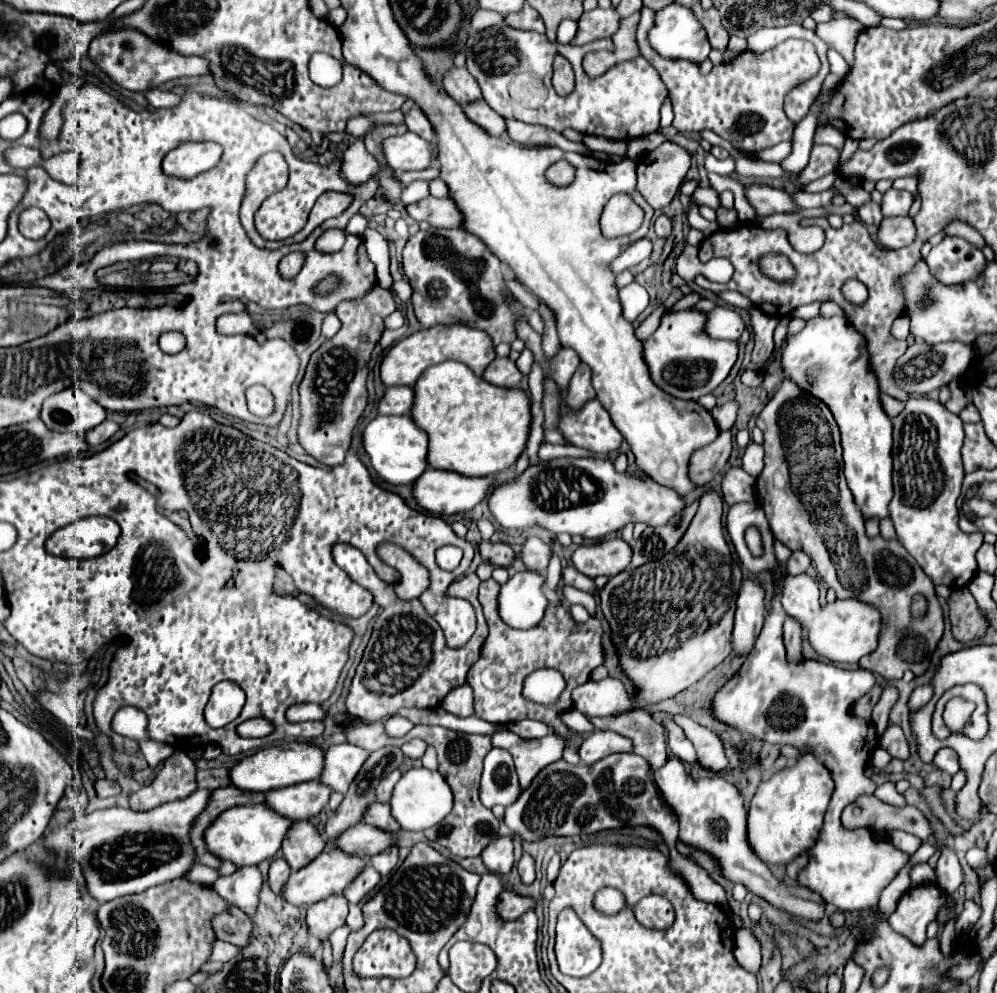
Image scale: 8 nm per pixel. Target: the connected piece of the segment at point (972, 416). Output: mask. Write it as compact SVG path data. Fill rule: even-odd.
M968 403L960 413L958 417L964 421L964 423L978 423L980 421L980 415L978 415L978 409L974 403Z

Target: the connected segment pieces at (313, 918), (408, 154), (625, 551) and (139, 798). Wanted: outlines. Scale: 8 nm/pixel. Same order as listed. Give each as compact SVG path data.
M332 895L332 899L314 903L306 911L308 933L314 935L320 943L324 943L338 927L346 925L346 915L348 915L348 901L344 899L344 895Z
M408 131L404 135L388 137L384 141L384 155L394 171L422 171L436 159L436 145Z
M620 537L606 539L596 545L588 545L588 547L580 545L576 553L572 555L572 561L580 573L592 579L600 575L614 577L630 567L632 547Z
M174 751L164 761L156 779L130 797L130 807L134 811L148 811L160 803L184 799L198 789L194 775L194 761L184 751Z

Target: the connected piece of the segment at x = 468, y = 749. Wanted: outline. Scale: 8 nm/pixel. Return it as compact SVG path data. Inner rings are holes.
M416 725L404 739L414 739L414 737L424 739L428 745L432 745L438 751L438 765L440 765L438 769L446 777L454 793L452 815L448 815L448 819L444 819L442 825L436 825L424 831L424 835L428 837L428 841L434 841L440 847L446 847L456 857L480 857L480 853L492 841L498 839L498 827L500 827L494 813L486 809L478 799L482 763L488 751L492 749L490 735L468 735L468 733L458 733L458 731L434 727L434 725Z

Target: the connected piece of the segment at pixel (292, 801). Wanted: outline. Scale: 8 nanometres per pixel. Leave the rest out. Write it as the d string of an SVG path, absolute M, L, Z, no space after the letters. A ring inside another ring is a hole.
M306 781L282 789L274 789L266 795L266 803L280 811L282 815L290 815L290 819L302 821L316 817L322 809L326 809L330 801L332 789L318 781Z

